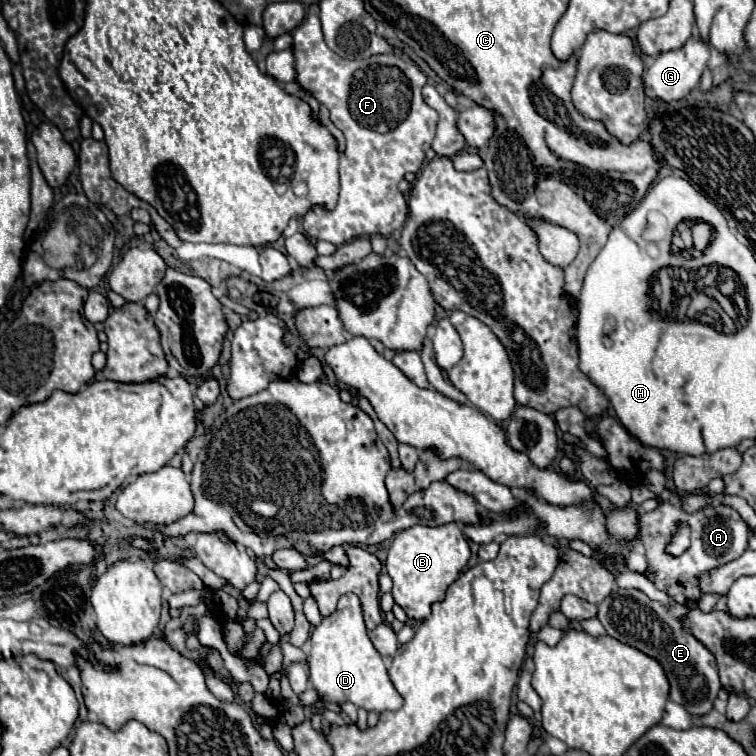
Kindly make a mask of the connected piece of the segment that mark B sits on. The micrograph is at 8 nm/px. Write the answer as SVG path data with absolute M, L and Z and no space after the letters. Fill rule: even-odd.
M450 523L444 527L424 527L414 525L410 529L398 531L388 551L386 569L394 581L392 595L394 601L406 611L410 619L422 621L430 615L430 605L444 599L444 591L450 583L458 579L462 569L470 559L470 547L462 535L460 525Z

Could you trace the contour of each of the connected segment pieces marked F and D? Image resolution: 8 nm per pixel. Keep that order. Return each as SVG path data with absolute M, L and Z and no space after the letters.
M310 5L304 21L294 29L292 51L296 53L296 73L298 73L296 79L304 91L312 93L320 103L332 109L330 121L344 133L346 149L342 151L340 157L340 199L336 209L334 211L324 211L320 207L310 209L304 215L302 227L312 239L344 245L358 237L366 237L374 233L390 235L396 229L404 227L408 217L408 203L400 193L398 183L404 179L406 173L420 171L426 157L426 149L432 145L436 133L438 115L422 99L422 89L428 83L428 79L416 65L408 65L394 53L372 55L368 59L358 59L358 61L346 61L338 57L324 41L318 13L320 9L316 5Z
M342 595L338 601L338 609L330 617L324 617L318 627L314 627L314 631L310 635L308 665L310 665L310 683L318 691L318 697L322 703L326 703L326 701L346 703L346 701L350 701L350 703L354 703L366 711L376 711L376 713L396 711L402 707L404 699L396 691L396 687L392 685L388 671L386 671L386 665L384 665L380 653L374 649L368 633L366 633L362 611L360 611L360 601L356 595Z

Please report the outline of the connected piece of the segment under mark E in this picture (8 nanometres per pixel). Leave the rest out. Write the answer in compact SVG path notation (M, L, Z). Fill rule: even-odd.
M616 587L612 595L598 605L598 619L610 637L646 653L662 665L670 683L670 699L674 703L680 703L692 715L704 715L712 709L722 685L714 655L684 625L684 617L688 615L688 611L690 609L682 603L664 605L652 601L640 589Z

